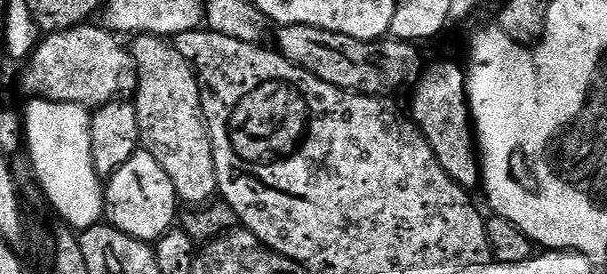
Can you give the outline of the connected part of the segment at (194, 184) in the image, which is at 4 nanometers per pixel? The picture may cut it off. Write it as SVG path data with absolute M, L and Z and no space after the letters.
M140 33L134 38L135 41L129 45L132 58L136 63L136 75L139 77L138 85L133 92L133 100L137 107L137 127L139 128L139 144L146 152L153 155L153 159L157 159L157 163L161 163L161 167L165 167L165 175L169 175L169 179L175 188L176 198L180 202L183 201L187 207L202 207L216 196L217 186L215 183L215 160L213 159L213 147L211 146L211 136L207 130L207 120L203 117L203 94L199 91L199 78L195 76L195 68L185 59L185 55L181 55L181 51L177 51L174 44L170 40L155 36L152 33Z

